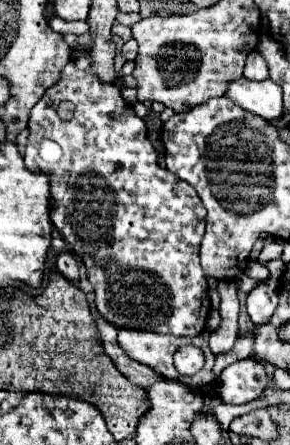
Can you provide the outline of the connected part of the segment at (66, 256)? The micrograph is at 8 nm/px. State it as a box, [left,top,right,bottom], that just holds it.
[57,251,79,283]

